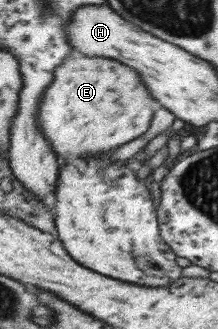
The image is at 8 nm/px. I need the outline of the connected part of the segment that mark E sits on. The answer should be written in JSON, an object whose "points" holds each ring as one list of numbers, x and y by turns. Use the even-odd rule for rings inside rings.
{"points":[[80,56,74,60,65,61,55,72,52,88,44,92,44,104,40,104,40,129,43,135,50,140,52,148,60,158,62,165,72,161,90,159,98,155,108,155,110,150,124,146,138,136,148,132,154,118,154,97,150,96,148,88,140,80,138,72,118,64,110,58,88,58]]}

